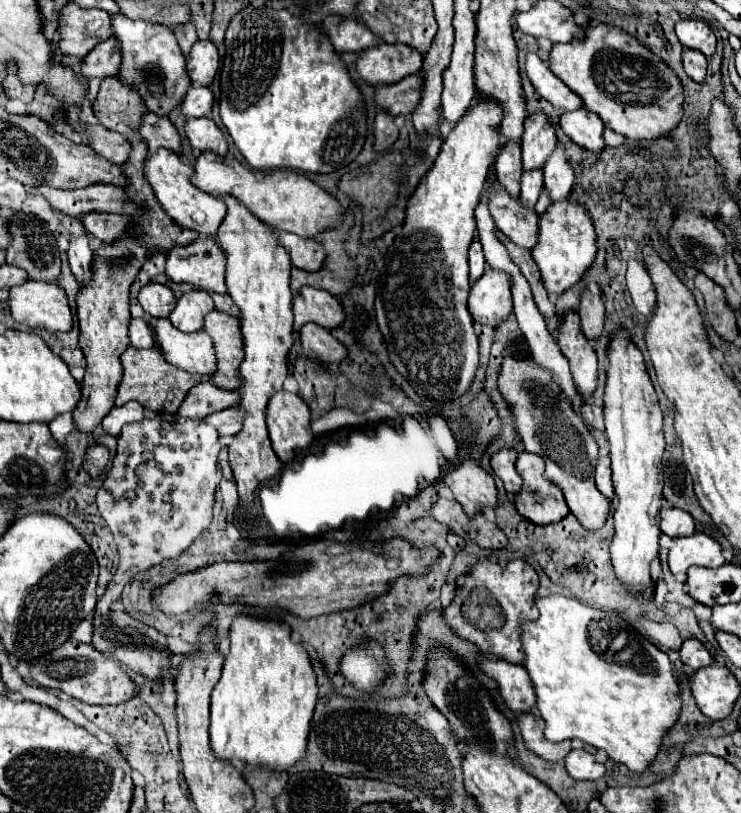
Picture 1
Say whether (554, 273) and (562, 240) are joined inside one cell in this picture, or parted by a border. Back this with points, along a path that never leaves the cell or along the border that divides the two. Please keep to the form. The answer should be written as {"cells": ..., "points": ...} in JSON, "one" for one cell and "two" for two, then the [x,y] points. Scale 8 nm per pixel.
{"cells":"one","points":[[560,268],[572,262]]}

